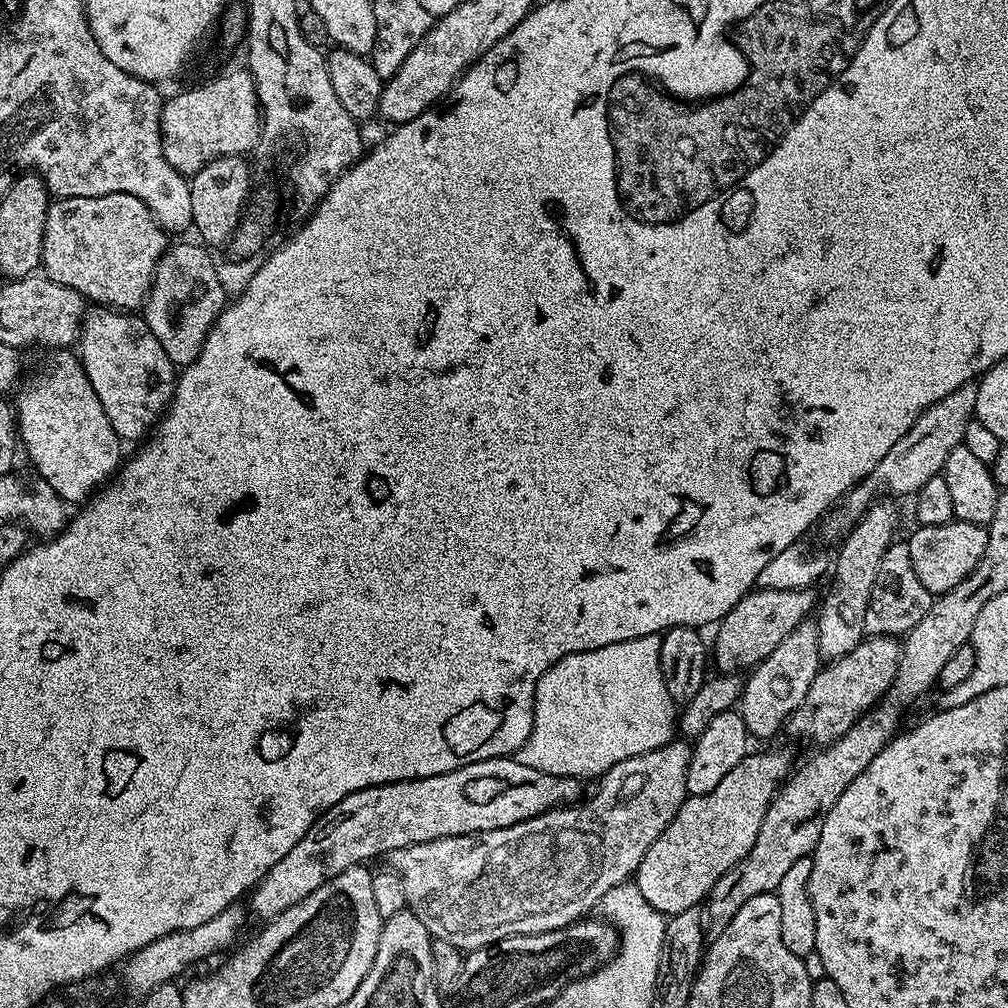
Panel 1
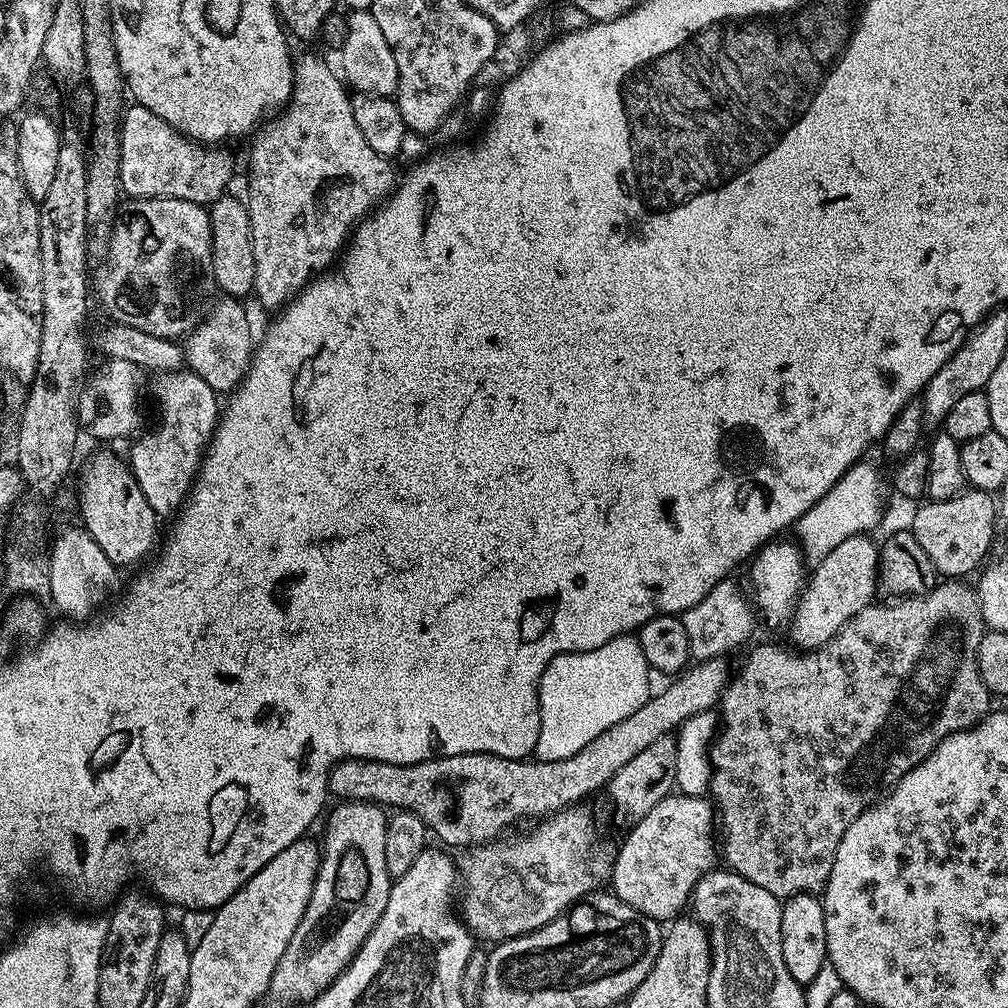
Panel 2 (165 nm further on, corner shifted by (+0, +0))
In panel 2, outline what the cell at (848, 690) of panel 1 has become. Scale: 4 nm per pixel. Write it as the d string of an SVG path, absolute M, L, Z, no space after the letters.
M948 578L937 583L936 587L923 596L896 598L888 602L892 604L870 603L858 610L858 614L854 614L854 618L850 618L850 622L846 622L846 626L842 626L842 630L838 630L838 634L834 634L834 638L830 638L830 642L820 648L793 650L791 647L783 648L780 644L756 644L745 654L740 669L737 672L735 669L728 685L720 693L720 725L710 748L710 796L718 805L718 836L722 841L722 860L728 863L725 865L731 871L754 882L754 886L762 886L762 890L770 890L770 894L781 898L797 896L800 892L823 893L836 861L838 842L842 842L842 834L846 834L850 822L861 816L866 808L873 807L885 789L898 783L914 766L921 764L951 732L972 728L988 715L990 693L982 682L976 661L978 642L982 642L986 625L982 618L979 591L973 585L971 588L964 583L968 582L960 578Z

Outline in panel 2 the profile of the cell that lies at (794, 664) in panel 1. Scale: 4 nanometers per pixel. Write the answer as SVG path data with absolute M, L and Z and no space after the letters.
M861 534L847 538L814 564L814 570L812 572L811 569L805 588L800 593L800 601L792 611L791 643L797 649L822 647L834 638L834 634L838 634L838 630L842 630L842 626L846 626L846 622L850 622L850 618L854 618L854 614L858 614L858 610L877 599L880 548L870 537Z

